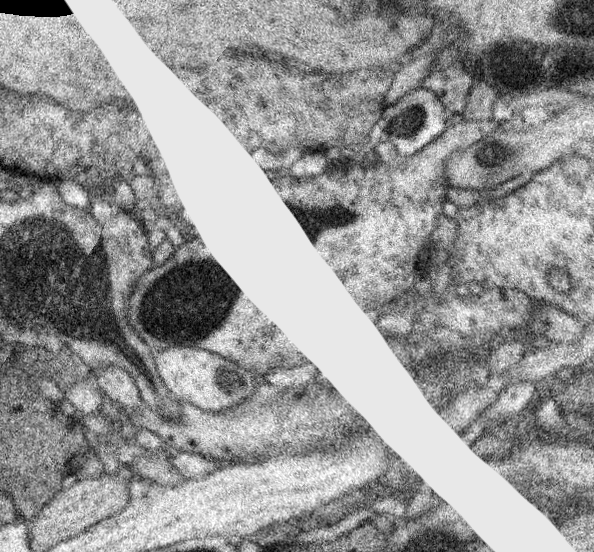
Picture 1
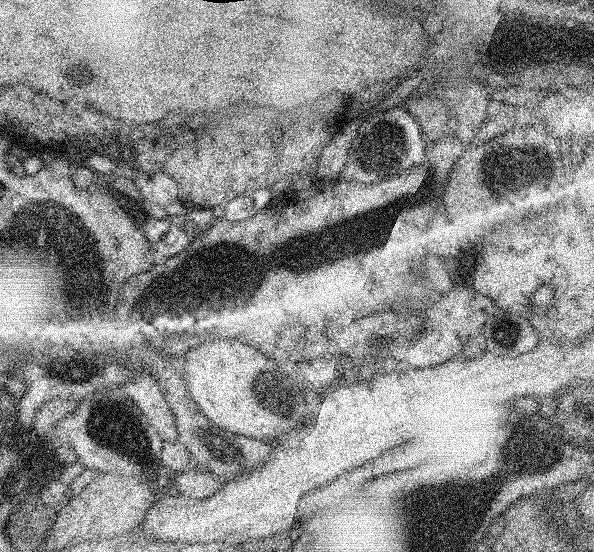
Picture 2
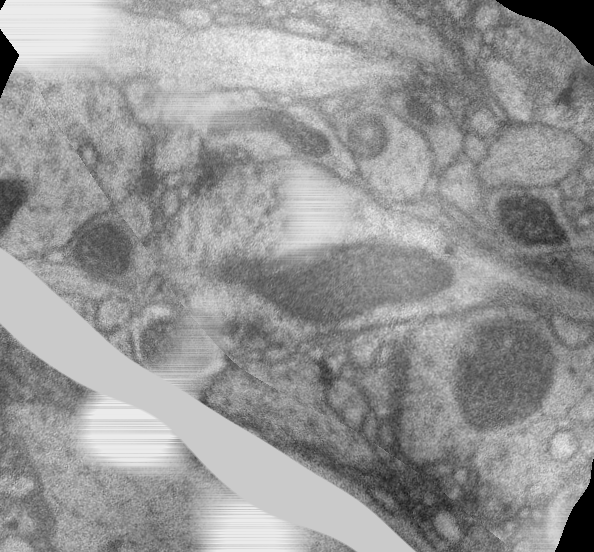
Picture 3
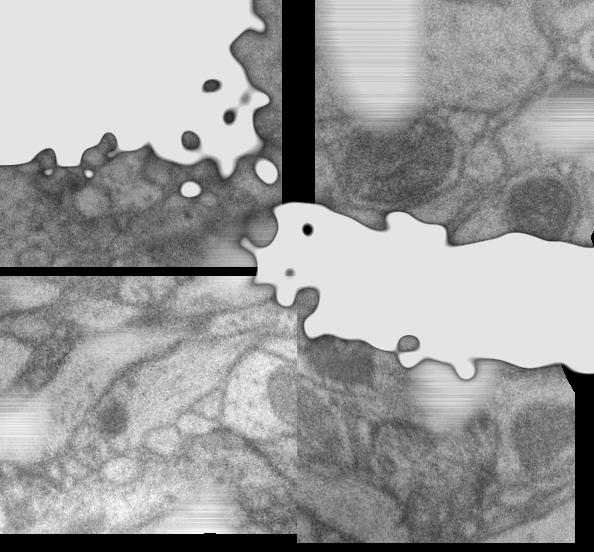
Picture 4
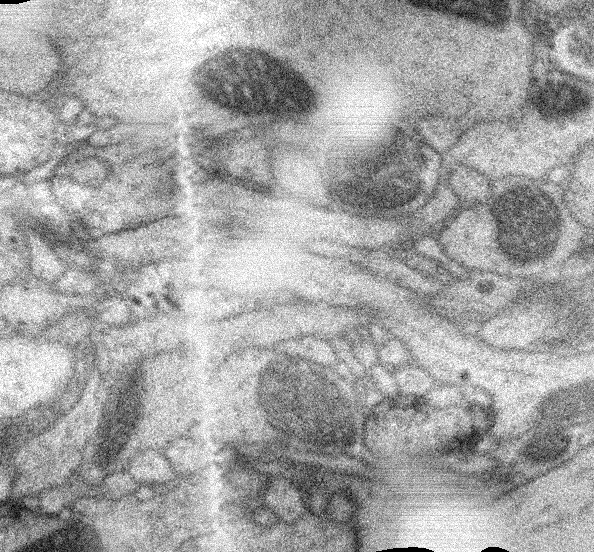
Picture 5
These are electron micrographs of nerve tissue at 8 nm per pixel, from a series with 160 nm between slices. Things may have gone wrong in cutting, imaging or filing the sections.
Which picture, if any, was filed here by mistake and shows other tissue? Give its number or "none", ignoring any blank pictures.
none

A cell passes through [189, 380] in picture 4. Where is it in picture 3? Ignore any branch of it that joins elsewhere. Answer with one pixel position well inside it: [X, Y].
[533, 154]

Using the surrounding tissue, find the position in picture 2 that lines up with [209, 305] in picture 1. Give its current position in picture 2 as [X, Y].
[225, 300]

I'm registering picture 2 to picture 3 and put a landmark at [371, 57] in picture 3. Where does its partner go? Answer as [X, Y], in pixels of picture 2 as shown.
[350, 449]

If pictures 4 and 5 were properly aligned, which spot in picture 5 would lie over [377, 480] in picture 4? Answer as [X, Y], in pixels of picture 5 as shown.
[362, 453]

